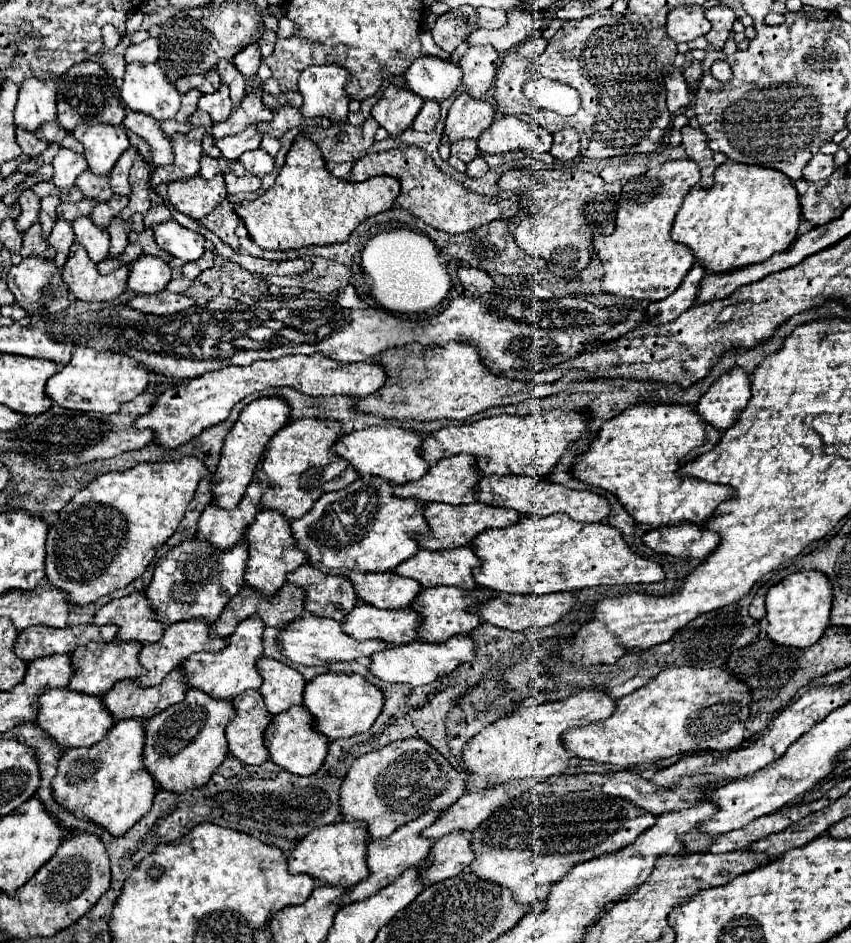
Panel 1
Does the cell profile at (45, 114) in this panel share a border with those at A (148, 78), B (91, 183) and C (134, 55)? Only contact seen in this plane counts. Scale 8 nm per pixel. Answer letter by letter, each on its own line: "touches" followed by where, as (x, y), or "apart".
A: apart
B: apart
C: apart

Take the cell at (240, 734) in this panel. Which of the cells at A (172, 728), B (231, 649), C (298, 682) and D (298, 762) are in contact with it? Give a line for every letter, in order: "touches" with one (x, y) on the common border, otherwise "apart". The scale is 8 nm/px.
A: touches (226, 725)
B: touches (244, 691)
C: touches (264, 703)
D: touches (263, 736)

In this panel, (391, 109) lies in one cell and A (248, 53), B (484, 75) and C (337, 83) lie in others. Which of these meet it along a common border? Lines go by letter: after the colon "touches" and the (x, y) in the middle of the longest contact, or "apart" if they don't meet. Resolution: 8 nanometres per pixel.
A: apart
B: apart
C: apart

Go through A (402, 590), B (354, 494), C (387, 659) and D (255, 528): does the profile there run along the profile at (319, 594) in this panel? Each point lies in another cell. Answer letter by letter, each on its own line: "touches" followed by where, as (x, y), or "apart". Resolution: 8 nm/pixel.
A: touches (352, 586)
B: touches (323, 572)
C: apart
D: touches (293, 570)

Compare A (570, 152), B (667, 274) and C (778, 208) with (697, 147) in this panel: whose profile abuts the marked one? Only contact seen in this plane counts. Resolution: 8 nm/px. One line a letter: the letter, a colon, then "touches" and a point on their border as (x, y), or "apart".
A: apart
B: touches (697, 167)
C: touches (713, 181)

